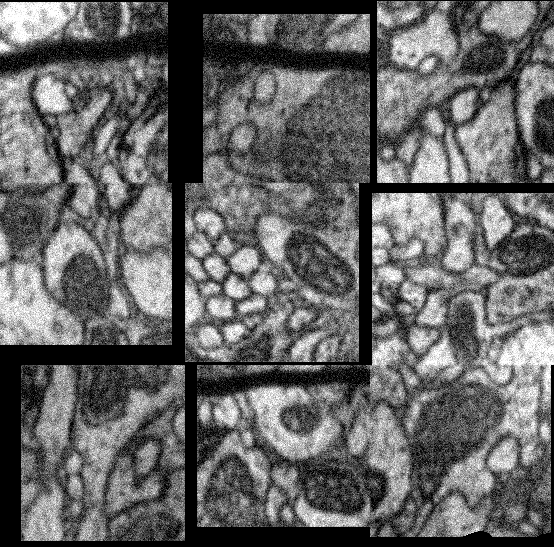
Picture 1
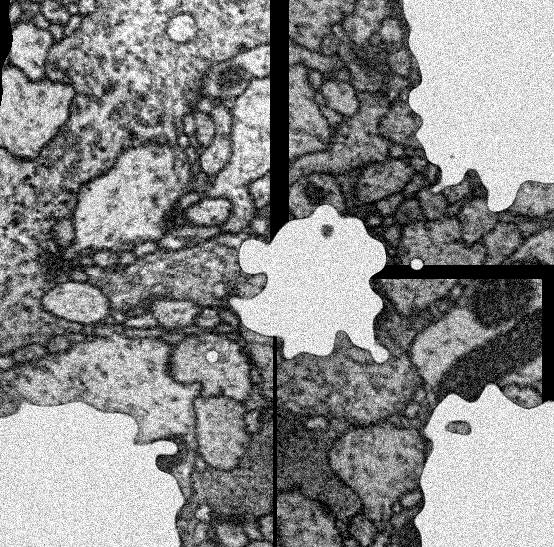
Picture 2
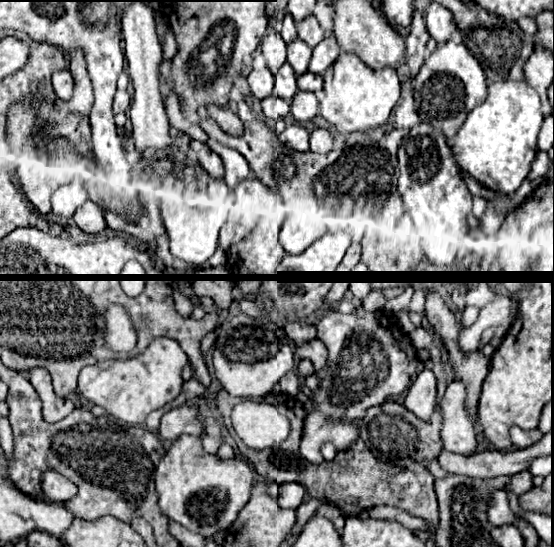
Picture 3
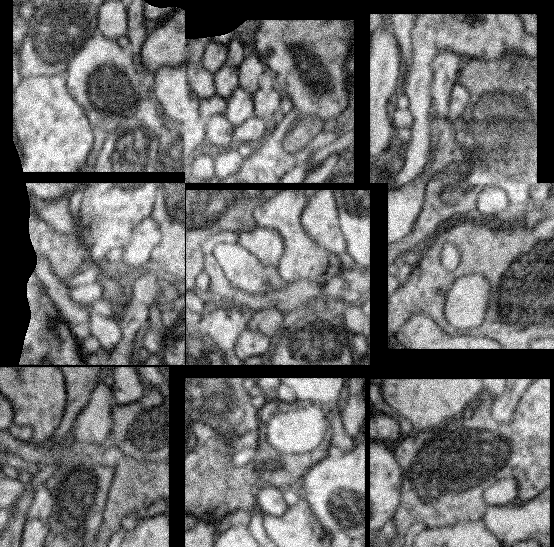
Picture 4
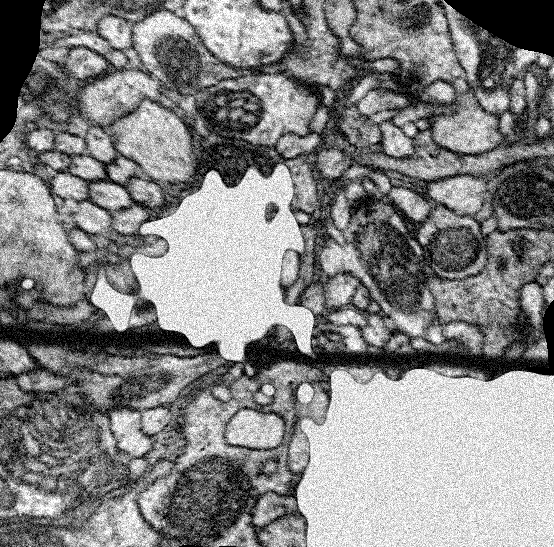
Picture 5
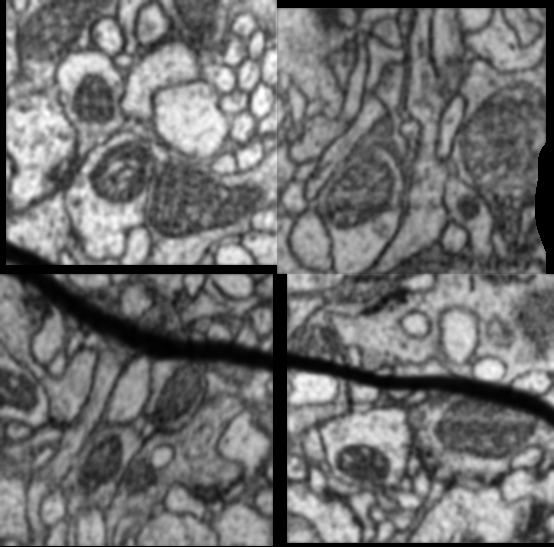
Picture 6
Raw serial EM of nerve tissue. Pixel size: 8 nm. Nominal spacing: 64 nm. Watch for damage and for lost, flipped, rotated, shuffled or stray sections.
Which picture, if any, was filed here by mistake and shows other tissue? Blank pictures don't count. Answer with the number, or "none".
2

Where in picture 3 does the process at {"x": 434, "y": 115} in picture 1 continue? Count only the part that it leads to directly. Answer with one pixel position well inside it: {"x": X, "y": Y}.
{"x": 305, "y": 511}

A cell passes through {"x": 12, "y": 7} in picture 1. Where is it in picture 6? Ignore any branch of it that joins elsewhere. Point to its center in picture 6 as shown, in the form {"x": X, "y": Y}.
{"x": 33, "y": 128}

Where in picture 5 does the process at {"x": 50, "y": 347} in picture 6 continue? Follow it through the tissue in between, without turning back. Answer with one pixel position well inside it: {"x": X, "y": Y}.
{"x": 438, "y": 91}

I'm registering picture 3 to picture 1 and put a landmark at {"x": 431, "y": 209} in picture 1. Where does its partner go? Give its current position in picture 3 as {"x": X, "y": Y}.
{"x": 495, "y": 385}

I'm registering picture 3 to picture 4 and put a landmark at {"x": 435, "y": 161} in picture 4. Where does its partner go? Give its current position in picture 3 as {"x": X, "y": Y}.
{"x": 88, "y": 149}

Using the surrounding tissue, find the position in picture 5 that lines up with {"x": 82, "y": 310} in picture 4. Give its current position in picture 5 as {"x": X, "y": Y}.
{"x": 381, "y": 107}

